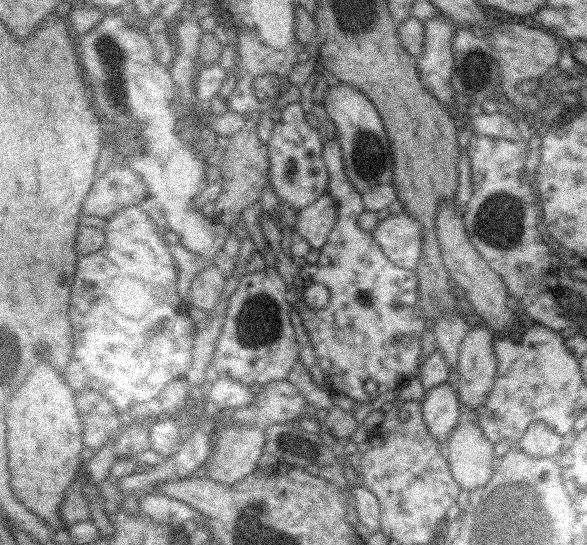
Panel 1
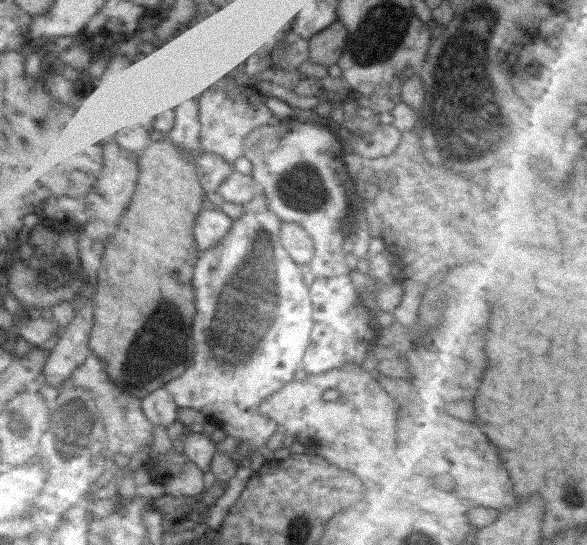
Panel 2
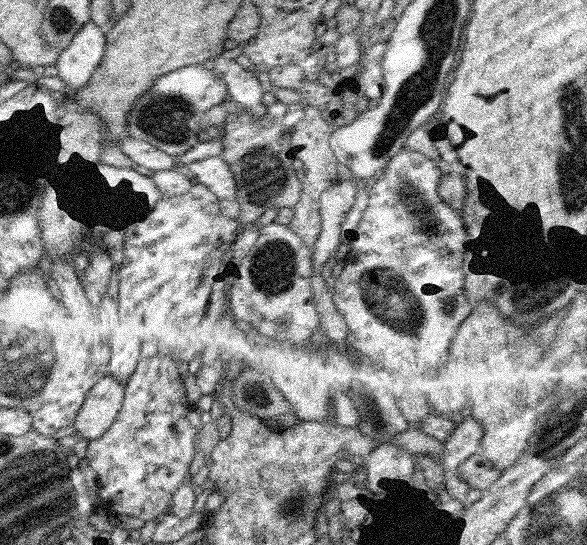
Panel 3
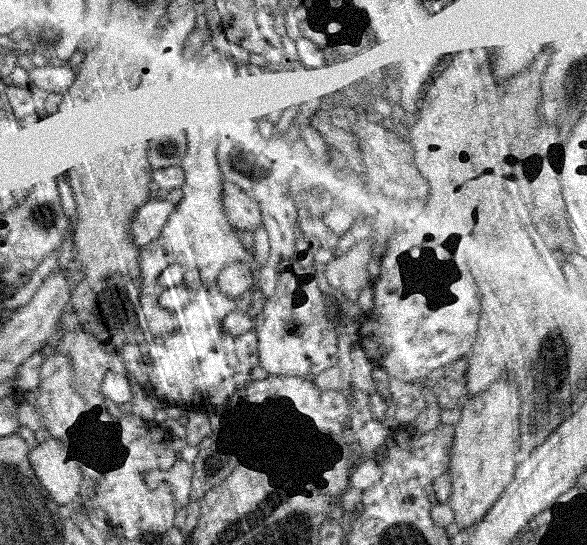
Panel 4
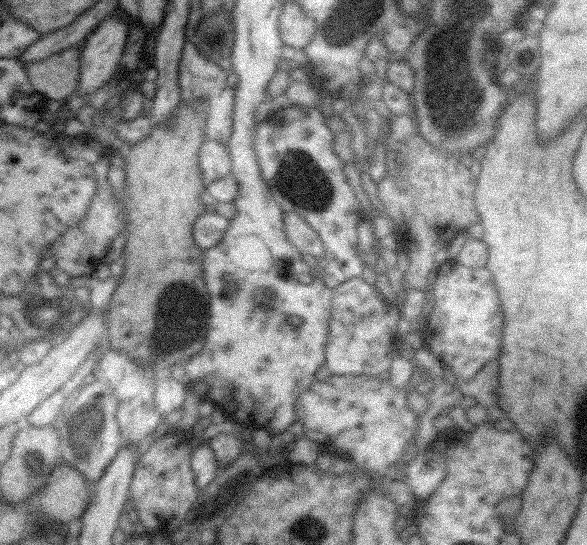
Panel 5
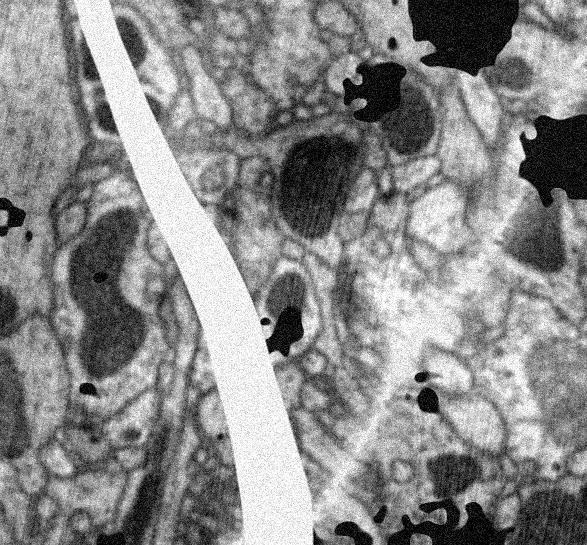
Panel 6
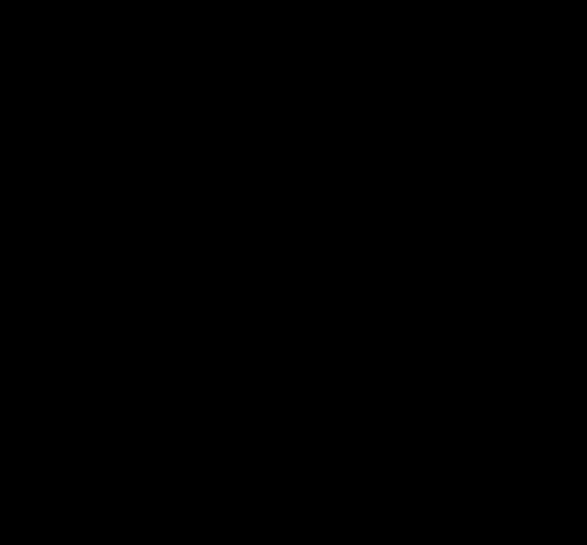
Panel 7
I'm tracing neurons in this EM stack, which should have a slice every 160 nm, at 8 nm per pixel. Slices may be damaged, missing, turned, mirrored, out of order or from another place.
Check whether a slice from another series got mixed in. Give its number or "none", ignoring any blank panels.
none

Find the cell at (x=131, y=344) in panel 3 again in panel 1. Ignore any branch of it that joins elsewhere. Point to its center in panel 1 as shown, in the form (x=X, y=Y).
(x=440, y=411)

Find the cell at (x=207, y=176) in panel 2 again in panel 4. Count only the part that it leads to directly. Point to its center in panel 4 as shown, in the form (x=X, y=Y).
(x=167, y=141)

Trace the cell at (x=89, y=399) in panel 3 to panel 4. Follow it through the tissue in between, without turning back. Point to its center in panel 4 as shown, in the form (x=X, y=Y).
(x=58, y=467)

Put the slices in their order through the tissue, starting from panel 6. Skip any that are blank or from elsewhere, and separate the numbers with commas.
6, 3, 1, 4, 5, 2

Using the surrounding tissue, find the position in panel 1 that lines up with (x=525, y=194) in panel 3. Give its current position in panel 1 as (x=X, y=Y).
(x=14, y=235)

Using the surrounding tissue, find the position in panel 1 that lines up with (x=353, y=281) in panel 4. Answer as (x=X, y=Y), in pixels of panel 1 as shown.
(x=197, y=285)

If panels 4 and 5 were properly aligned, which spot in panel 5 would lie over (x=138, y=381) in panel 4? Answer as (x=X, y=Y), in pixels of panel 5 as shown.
(x=190, y=372)

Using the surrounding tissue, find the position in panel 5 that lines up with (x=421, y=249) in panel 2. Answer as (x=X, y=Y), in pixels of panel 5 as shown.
(x=424, y=243)

